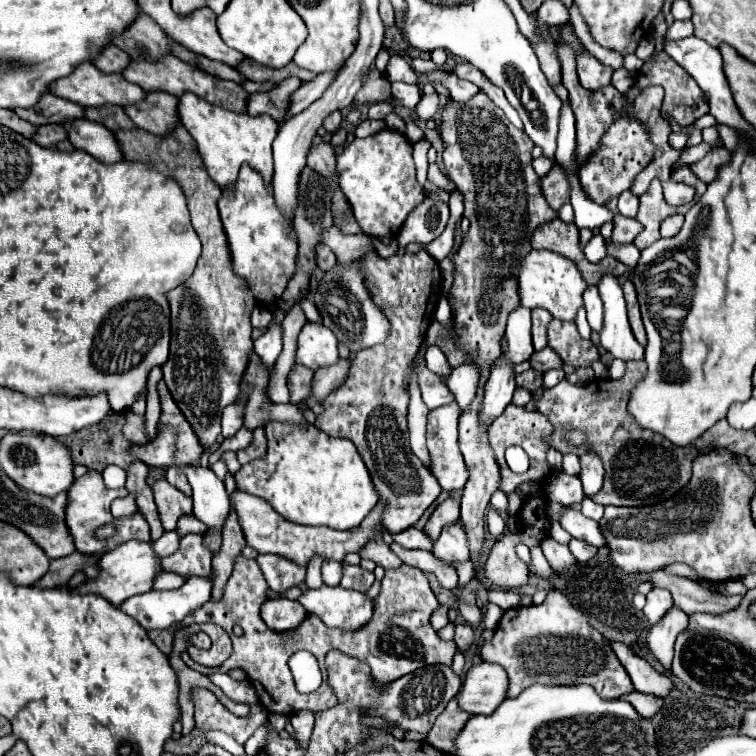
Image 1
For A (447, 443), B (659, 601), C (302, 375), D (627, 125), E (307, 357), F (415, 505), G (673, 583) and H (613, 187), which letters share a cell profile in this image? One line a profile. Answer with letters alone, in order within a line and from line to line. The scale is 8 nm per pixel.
A
B
C
D H
E
F
G

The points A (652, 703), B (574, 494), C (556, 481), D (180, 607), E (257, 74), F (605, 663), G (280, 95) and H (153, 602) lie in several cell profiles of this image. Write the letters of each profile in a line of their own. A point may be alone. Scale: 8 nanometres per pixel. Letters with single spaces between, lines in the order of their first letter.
A
B C
D H
E
F
G

